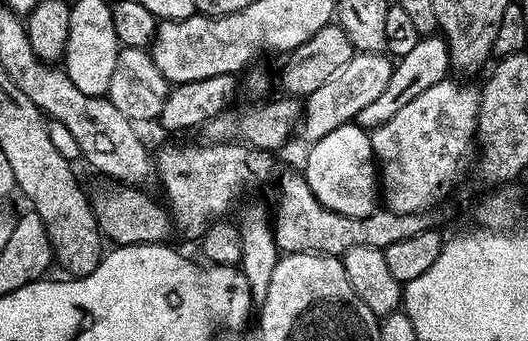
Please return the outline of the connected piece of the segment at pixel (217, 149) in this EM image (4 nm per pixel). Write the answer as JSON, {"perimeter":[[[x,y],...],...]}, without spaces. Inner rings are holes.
{"perimeter":[[[216,142],[201,144],[202,146],[166,146],[156,154],[156,174],[162,177],[162,186],[166,189],[166,198],[172,209],[178,213],[178,222],[182,226],[205,227],[207,224],[222,220],[238,202],[238,197],[249,186],[262,186],[274,174],[273,153],[265,150],[254,150],[251,146],[233,144],[230,142]]]}

